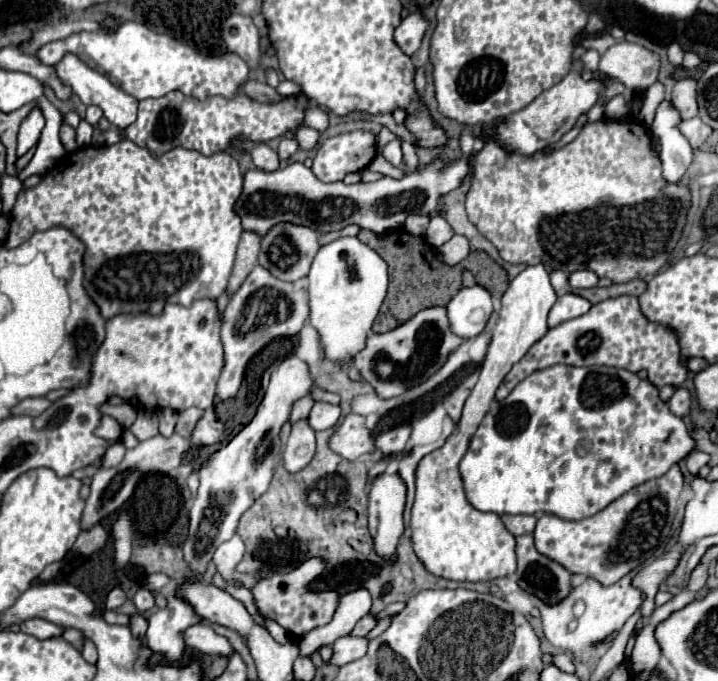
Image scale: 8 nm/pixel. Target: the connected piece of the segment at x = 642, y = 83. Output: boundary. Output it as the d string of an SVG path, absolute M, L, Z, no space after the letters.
M619 42L601 56L599 74L631 90L645 90L657 80L659 56L639 44Z

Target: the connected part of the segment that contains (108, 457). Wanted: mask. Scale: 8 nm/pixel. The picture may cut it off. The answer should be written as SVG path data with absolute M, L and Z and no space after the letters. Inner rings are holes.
M122 442L111 445L104 455L101 468L106 467L106 464L107 468L117 466L117 464L120 464L121 460L124 458L125 453L126 447Z

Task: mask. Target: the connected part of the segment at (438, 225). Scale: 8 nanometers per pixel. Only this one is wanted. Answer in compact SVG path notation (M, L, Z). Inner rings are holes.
M433 216L431 218L431 224L429 224L429 228L427 228L427 234L425 234L425 240L429 242L429 244L433 244L433 246L441 246L441 244L445 244L447 240L451 240L453 238L453 228L449 226L449 222L443 218L443 216Z

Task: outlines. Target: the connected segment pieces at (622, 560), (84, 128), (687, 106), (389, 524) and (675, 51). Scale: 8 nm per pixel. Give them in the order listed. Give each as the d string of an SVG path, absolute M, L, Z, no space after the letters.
M673 464L663 476L635 486L591 518L563 520L553 514L543 514L533 532L535 548L573 574L593 576L601 584L615 584L633 568L655 556L667 540L681 490L683 472L679 464Z
M81 120L79 128L77 128L77 146L89 146L91 144L91 134L93 134L93 126L87 124L85 120Z
M683 78L675 82L671 92L671 106L681 114L683 120L697 116L697 82L693 78Z
M379 474L369 490L369 532L377 552L391 560L397 542L403 534L403 508L405 508L405 482L395 474Z
M673 42L668 46L667 55L670 64L675 67L682 66L684 51L677 42Z

